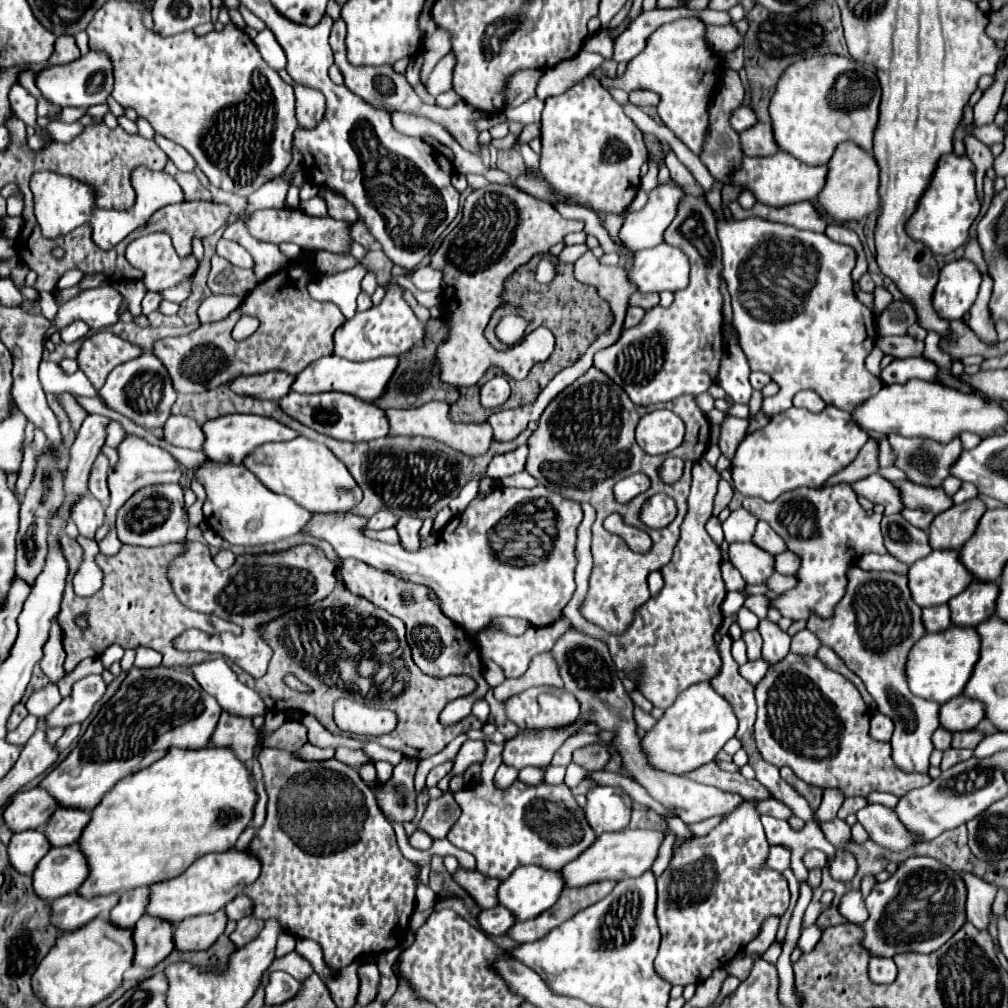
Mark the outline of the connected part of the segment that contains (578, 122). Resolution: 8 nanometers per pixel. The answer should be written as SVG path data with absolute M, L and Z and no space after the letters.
M593 75L565 93L545 99L541 143L541 175L555 191L597 213L621 215L627 211L635 199L635 185L639 185L639 167L647 161L647 147L639 127Z

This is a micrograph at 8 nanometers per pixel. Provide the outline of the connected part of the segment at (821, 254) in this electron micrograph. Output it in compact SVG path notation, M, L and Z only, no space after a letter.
M743 219L743 221L721 221L717 223L717 231L719 231L719 241L721 241L721 249L723 249L723 277L727 281L729 293L731 293L731 307L733 307L733 327L739 333L739 341L741 347L749 359L751 371L765 371L771 375L771 379L779 385L779 393L771 397L763 399L763 411L767 415L777 415L781 411L786 411L793 406L793 395L801 389L811 389L815 393L821 395L821 399L827 405L833 405L841 411L855 411L857 407L861 407L861 403L865 403L865 399L873 397L879 389L881 389L881 381L867 371L865 367L865 357L867 353L875 347L875 339L877 339L877 329L875 329L875 321L871 311L855 297L853 291L853 279L851 279L851 271L855 267L855 251L849 245L841 245L831 241L829 237L825 237L825 233L815 233L815 231L797 231L795 227L783 227L781 223L769 223L765 219Z

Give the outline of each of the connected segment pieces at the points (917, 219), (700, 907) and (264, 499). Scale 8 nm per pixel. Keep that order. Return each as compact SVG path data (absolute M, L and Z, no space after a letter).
M947 153L939 159L929 187L921 195L915 213L909 217L905 231L913 241L927 245L935 255L947 255L961 247L969 237L969 227L979 215L979 201L975 193L975 165L967 155Z
M747 801L741 803L733 813L723 819L709 835L701 839L683 841L673 847L673 859L669 867L657 877L657 923L661 929L661 945L655 957L655 973L669 981L671 985L689 985L707 979L715 967L723 967L731 957L735 957L751 939L757 937L761 923L769 915L783 915L789 905L787 879L765 867L769 857L769 841L765 837L759 813Z
M205 461L197 471L195 479L205 487L207 499L203 505L203 515L209 527L229 541L231 545L239 547L257 547L267 543L277 543L295 535L309 519L309 511L293 503L285 495L277 495L269 491L247 467L235 463L219 463L219 461Z

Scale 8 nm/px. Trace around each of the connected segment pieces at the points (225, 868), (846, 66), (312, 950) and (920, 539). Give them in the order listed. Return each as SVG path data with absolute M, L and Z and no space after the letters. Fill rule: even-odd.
M225 851L225 853L209 853L199 857L185 873L175 879L153 883L149 887L149 901L145 905L145 915L153 915L161 921L169 921L177 925L185 917L213 913L219 911L225 903L241 893L241 889L253 883L259 877L259 863L247 851Z
M843 55L801 59L789 65L777 81L769 103L773 139L777 147L805 165L825 165L837 143L853 141L871 153L873 129L879 115L881 87L877 75L863 63ZM841 75L841 95L835 87Z
M297 939L297 947L295 947L295 951L301 955L301 957L305 957L309 963L311 963L311 967L313 967L313 971L315 973L319 973L319 975L323 975L323 977L335 977L335 969L329 969L323 961L323 953L321 953L321 947L315 941L311 941L311 939Z
M885 515L881 521L887 551L901 563L913 565L917 559L931 553L927 533L911 525L903 515Z

